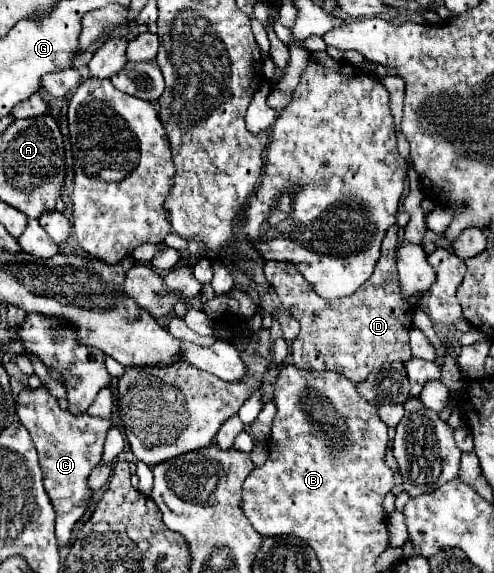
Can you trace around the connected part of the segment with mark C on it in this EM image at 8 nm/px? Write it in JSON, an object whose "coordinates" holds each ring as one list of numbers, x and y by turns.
{"coordinates":[[44,388,36,390,22,390,18,394,18,420,30,432,34,446,38,450,42,474,44,474,44,488,56,512,56,538,60,546,70,542,70,534,74,524,86,514,88,504,92,500,92,490,88,488,90,472,100,464,106,434,112,428,112,420,108,418,94,418,88,414,74,416,68,410,58,408,58,400]]}

